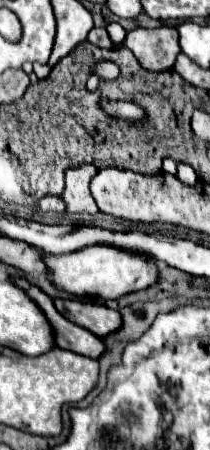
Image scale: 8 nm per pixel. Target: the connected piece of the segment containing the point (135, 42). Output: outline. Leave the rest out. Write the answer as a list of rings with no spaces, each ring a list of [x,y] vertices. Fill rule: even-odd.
[[[137,27],[127,33],[123,47],[133,51],[137,61],[149,71],[169,71],[181,53],[175,27]],[[159,51],[163,51],[163,55],[159,55]]]

